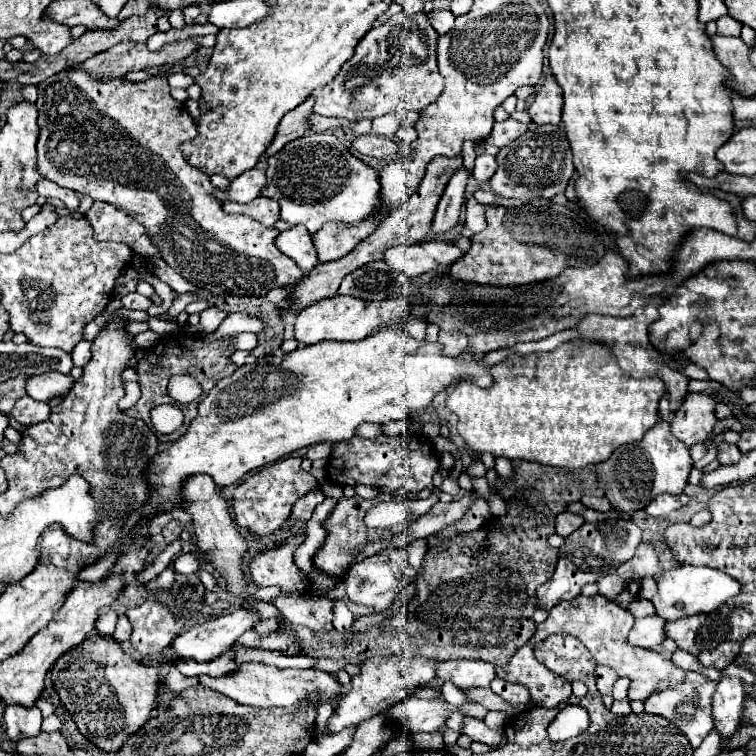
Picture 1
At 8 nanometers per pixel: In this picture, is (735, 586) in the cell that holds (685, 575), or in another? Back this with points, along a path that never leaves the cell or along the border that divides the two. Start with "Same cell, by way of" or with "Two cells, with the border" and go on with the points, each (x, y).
Same cell, by way of (711, 590)

